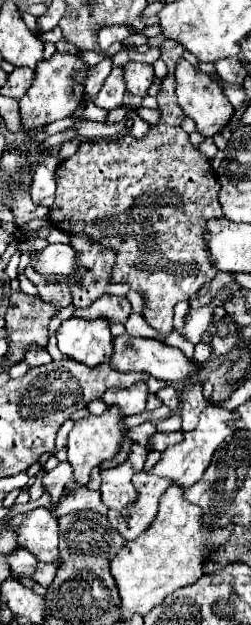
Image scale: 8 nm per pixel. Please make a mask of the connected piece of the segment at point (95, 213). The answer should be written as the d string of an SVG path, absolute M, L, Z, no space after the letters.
M171 39L165 41L161 47L161 59L167 63L169 69L157 95L161 123L157 127L151 127L147 139L141 141L135 139L131 133L119 135L115 139L83 141L79 145L79 151L71 159L61 161L55 171L57 193L49 213L49 219L55 223L57 229L71 235L85 233L89 237L95 237L95 241L99 241L103 247L115 247L119 255L111 279L115 283L125 281L131 285L131 289L141 293L141 297L145 299L143 317L163 337L173 331L173 307L179 301L193 299L195 291L199 291L201 285L209 283L217 275L205 241L205 227L209 219L225 219L223 207L219 203L221 185L213 177L209 159L191 145L189 133L185 133L181 127L185 113L175 97L175 63L183 55L183 51L183 45Z

